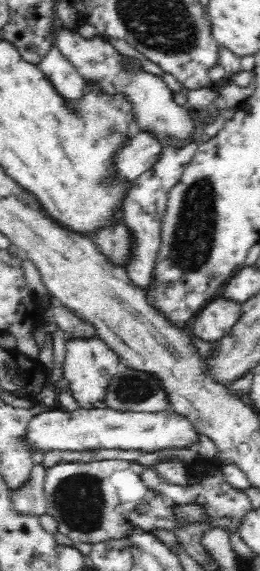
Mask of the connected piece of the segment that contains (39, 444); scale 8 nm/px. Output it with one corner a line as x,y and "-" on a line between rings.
108,407
82,409
65,412
49,409
34,416
25,433
32,452
94,451
97,449
142,449
152,453
160,449
186,449
198,445
198,430
182,413
172,409
136,412
110,409

